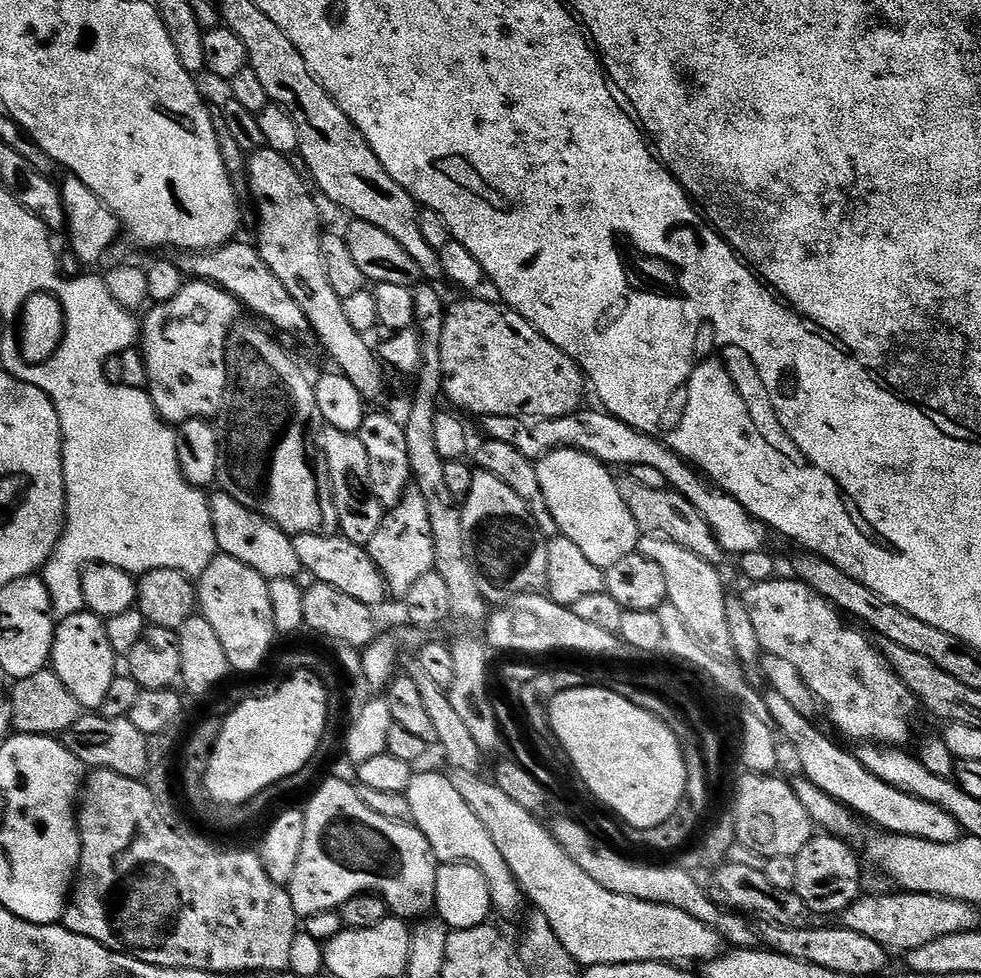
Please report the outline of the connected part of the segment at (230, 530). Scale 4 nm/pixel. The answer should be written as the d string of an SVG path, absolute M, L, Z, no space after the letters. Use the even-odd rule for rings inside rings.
M222 490L209 499L208 505L212 511L216 547L223 555L246 562L246 566L258 570L258 574L262 574L267 581L296 580L301 575L295 539L267 520L261 512L242 506L242 502L230 498L230 494Z

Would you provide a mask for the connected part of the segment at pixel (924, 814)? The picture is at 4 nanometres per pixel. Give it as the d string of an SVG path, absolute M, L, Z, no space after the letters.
M767 689L764 693L768 713L777 731L792 744L799 771L814 786L818 786L830 797L856 813L861 821L876 824L879 831L890 832L893 836L909 836L922 838L926 842L954 842L960 839L962 829L958 821L942 806L934 806L934 802L926 802L922 798L914 798L914 794L898 790L890 786L890 782L882 782L882 778L874 778L866 766L857 758L855 751L846 752L832 739L828 738L814 723L813 719L798 713L782 694Z

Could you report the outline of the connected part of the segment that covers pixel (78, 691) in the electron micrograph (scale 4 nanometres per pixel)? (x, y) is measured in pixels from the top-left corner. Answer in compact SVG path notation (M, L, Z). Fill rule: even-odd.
M85 610L65 616L57 623L50 668L58 674L58 678L62 678L62 686L78 698L81 709L99 710L110 690L110 682L114 682L118 674L116 663L118 657L110 646L110 638L106 638L106 626L101 617Z

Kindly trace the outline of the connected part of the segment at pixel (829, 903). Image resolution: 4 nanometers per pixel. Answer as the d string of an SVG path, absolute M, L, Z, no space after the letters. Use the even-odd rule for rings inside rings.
M814 834L802 850L798 850L795 867L795 892L806 902L809 913L820 916L843 914L855 900L860 899L860 864L858 852L851 843L839 836ZM856 856L857 860L856 861ZM860 863L860 864L859 864Z

